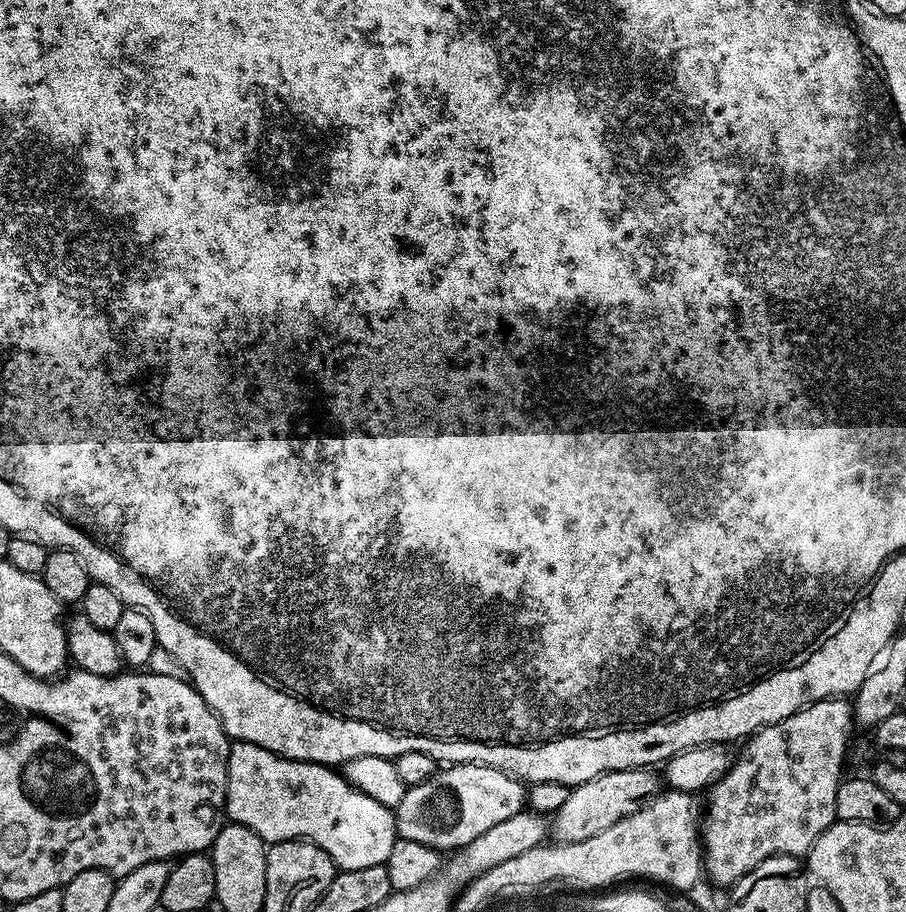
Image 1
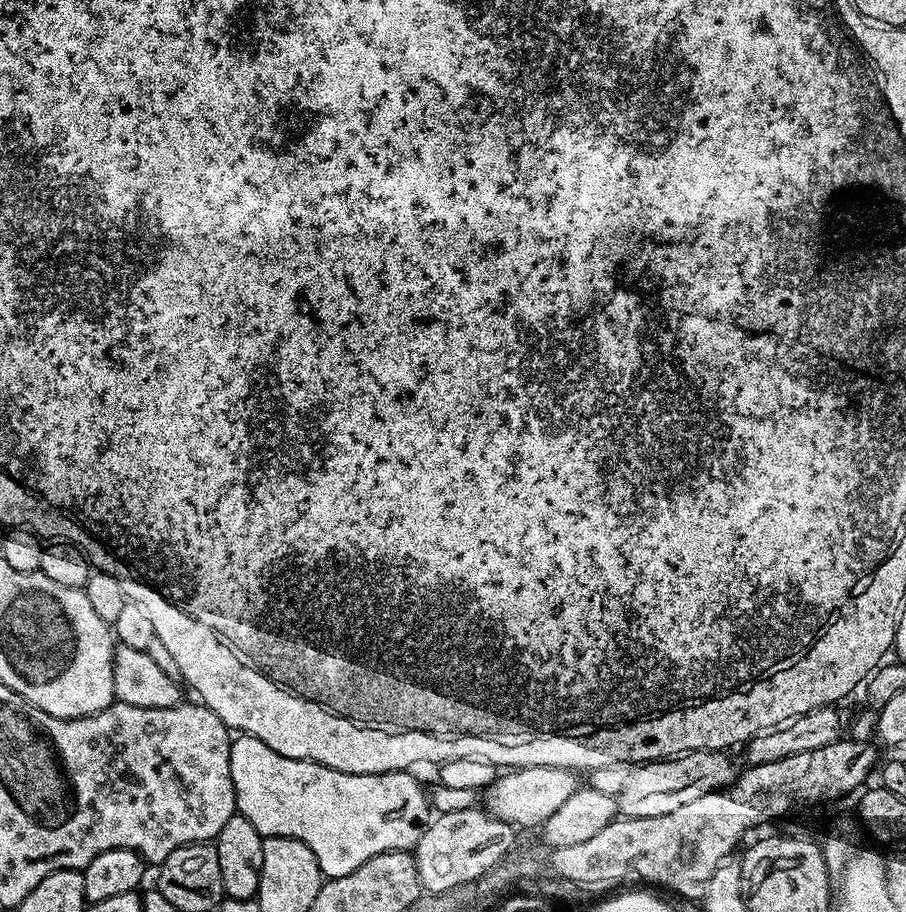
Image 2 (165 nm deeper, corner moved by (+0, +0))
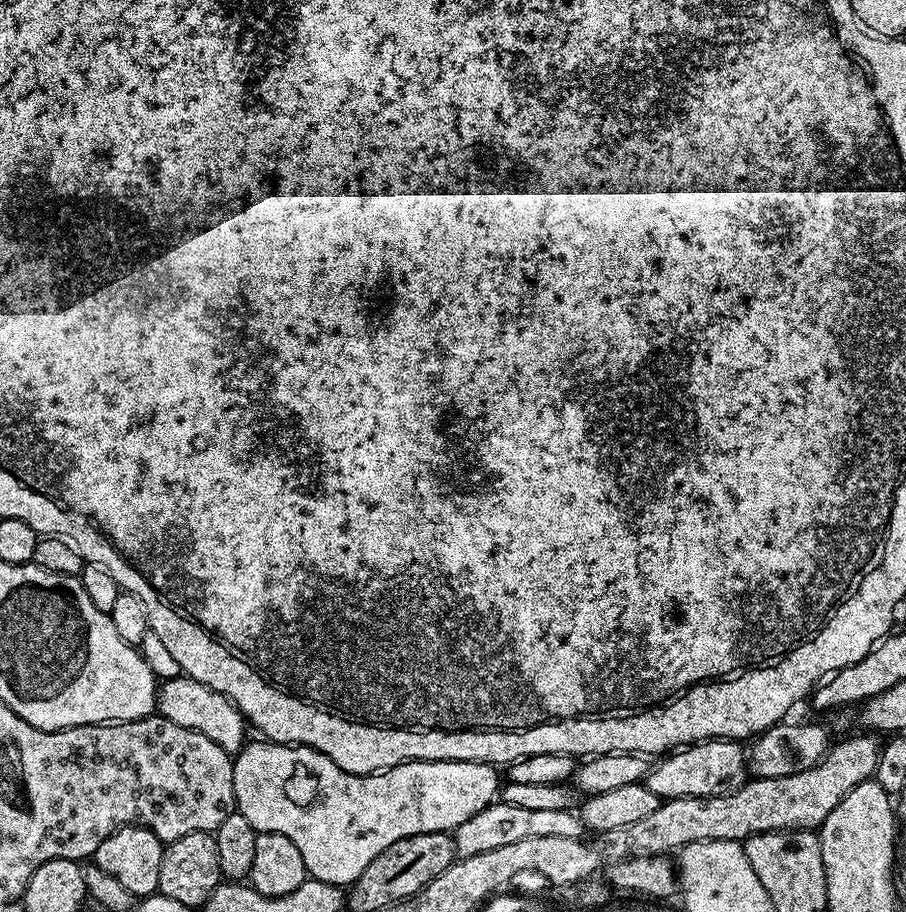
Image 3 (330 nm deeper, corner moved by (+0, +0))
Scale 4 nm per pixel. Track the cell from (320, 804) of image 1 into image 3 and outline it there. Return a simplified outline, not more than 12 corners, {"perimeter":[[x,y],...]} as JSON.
{"perimeter":[[245,743],[235,811],[352,885],[386,846],[451,833],[502,787],[490,764],[355,776]]}

